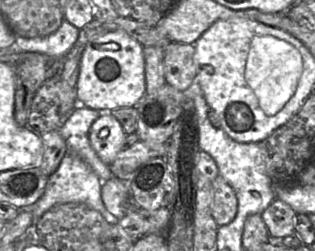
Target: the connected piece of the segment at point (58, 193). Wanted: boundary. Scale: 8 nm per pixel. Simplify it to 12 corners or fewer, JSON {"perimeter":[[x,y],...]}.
{"perimeter":[[67,153],[30,209],[34,225],[59,204],[108,211],[102,181]]}

